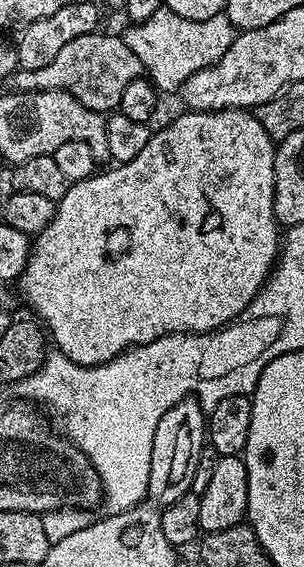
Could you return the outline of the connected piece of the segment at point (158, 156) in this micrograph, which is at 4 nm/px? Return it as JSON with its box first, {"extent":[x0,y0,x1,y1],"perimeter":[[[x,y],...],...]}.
{"extent":[18,108,282,366],"perimeter":[[[244,108],[230,110],[193,110],[183,112],[169,126],[156,130],[149,143],[134,160],[113,165],[105,174],[93,173],[69,185],[66,196],[56,203],[56,214],[30,246],[28,263],[20,273],[18,287],[32,305],[37,319],[56,341],[55,349],[79,366],[97,366],[118,357],[134,346],[145,346],[167,334],[206,334],[215,332],[245,310],[264,287],[282,249],[282,234],[274,216],[274,156],[276,146],[262,128],[259,117]]]}

